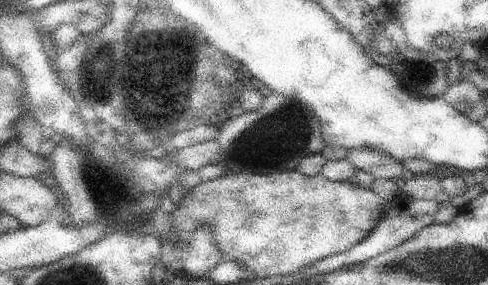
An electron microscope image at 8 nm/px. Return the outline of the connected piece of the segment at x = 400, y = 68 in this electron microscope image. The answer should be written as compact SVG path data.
M384 30L376 34L372 40L372 48L384 56L390 56L394 66L388 66L394 76L398 76L398 84L402 90L408 90L412 96L422 96L422 98L442 98L442 94L448 90L448 78L446 78L446 62L440 62L434 54L424 54L408 46L402 54L396 50L396 44L390 42L384 36Z

